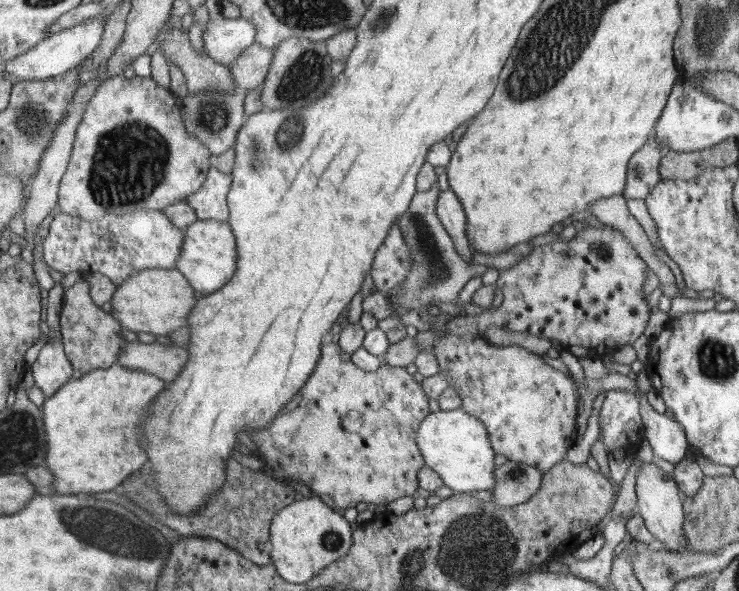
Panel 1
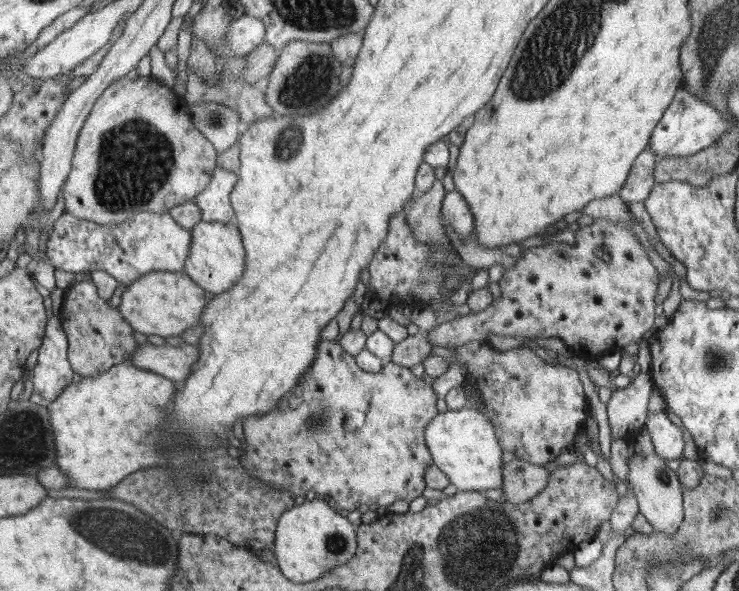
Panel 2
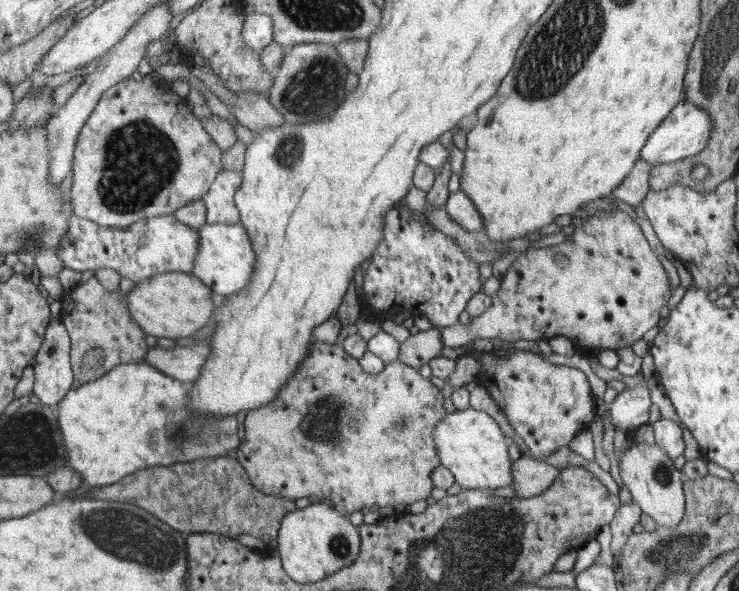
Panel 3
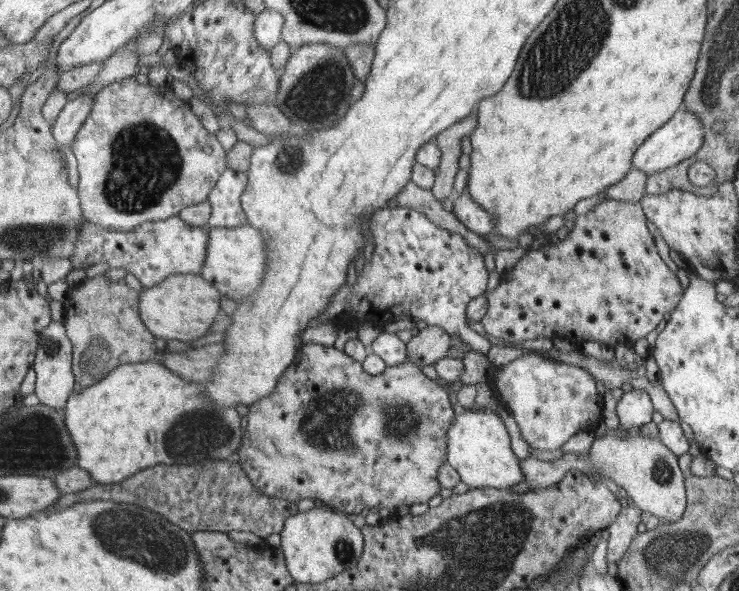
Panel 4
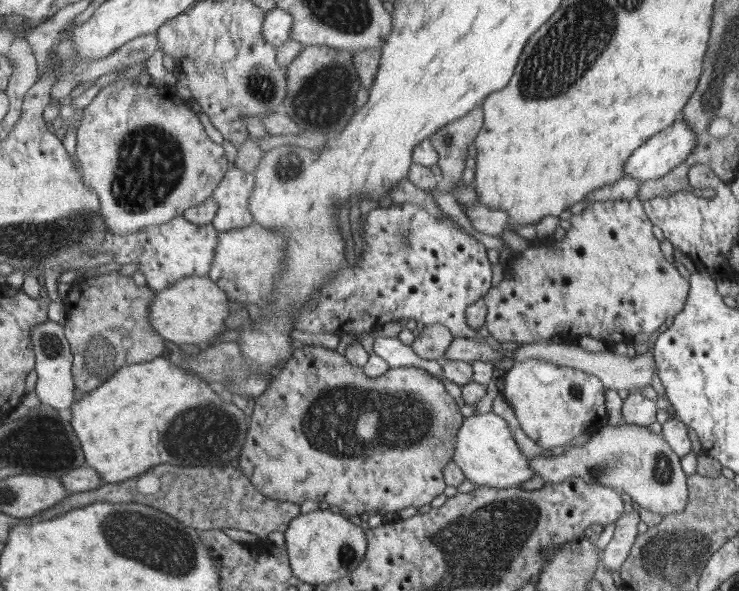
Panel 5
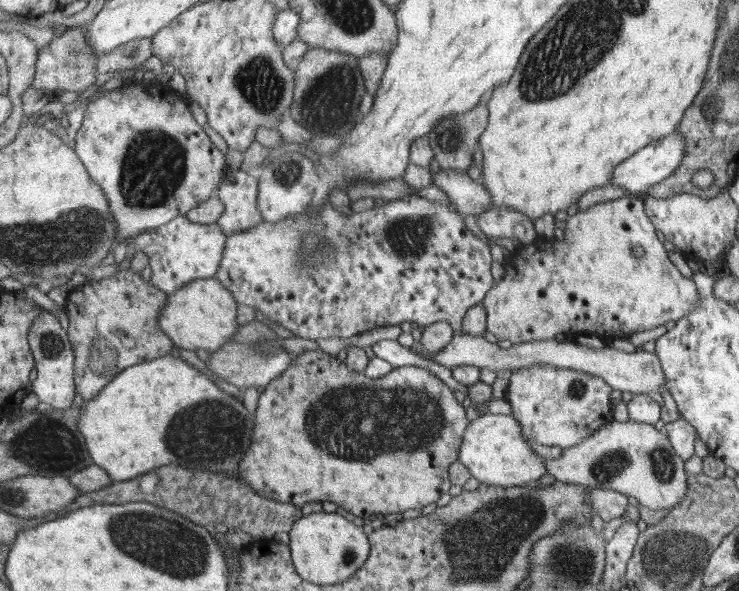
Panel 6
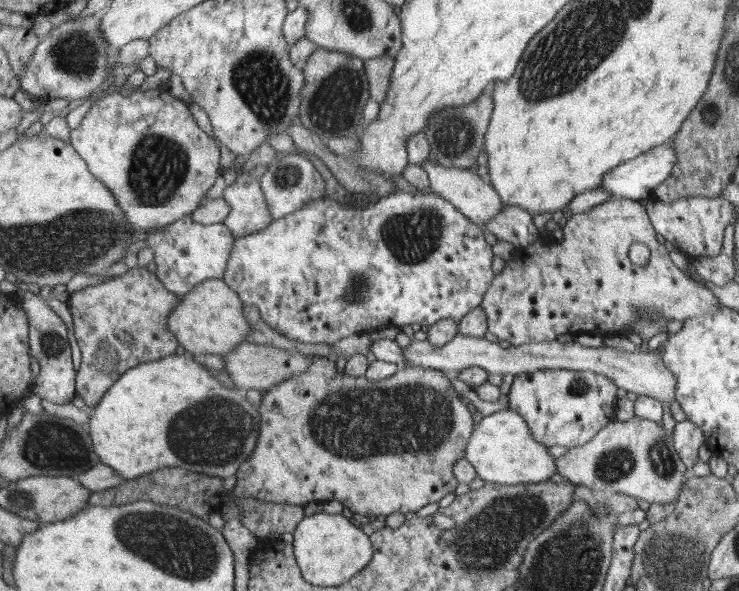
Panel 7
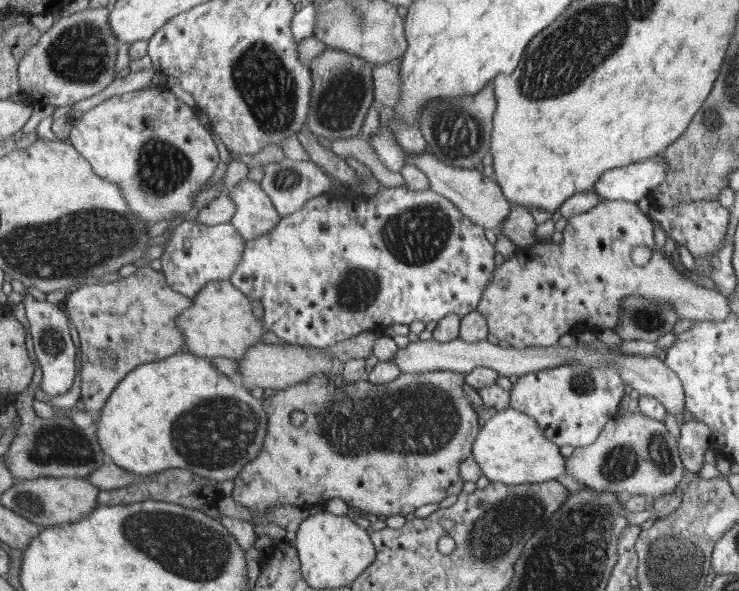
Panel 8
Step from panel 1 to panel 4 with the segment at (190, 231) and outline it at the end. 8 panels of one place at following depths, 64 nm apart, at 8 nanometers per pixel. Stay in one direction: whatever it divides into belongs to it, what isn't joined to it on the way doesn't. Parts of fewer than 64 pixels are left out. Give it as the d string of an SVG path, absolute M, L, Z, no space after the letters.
M248 224L234 227L211 227L211 246L200 275L210 281L224 296L240 300L264 284L268 272L268 242L258 228Z

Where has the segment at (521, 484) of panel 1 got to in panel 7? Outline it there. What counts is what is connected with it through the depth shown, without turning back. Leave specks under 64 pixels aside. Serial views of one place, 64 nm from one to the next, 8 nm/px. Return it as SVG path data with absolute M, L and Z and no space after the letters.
M629 417L629 420L613 421L604 427L588 444L572 447L562 456L557 458L558 474L574 484L582 484L591 488L597 495L618 494L627 495L637 499L644 506L666 505L675 503L679 499L682 484L685 484L684 472L686 465L674 450L674 438L664 432L660 424L637 418Z

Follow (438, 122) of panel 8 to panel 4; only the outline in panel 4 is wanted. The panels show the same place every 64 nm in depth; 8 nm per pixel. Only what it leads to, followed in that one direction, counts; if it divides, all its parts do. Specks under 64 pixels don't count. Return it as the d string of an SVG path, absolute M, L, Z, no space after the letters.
M474 112L466 120L460 120L458 124L454 124L452 127L447 128L446 131L435 136L436 145L442 151L442 164L439 166L440 173L435 176L435 183L430 189L430 194L438 202L443 203L452 194L455 176L460 169L458 158L462 152L462 139L466 135L470 136L477 126L479 126L479 117L478 113Z

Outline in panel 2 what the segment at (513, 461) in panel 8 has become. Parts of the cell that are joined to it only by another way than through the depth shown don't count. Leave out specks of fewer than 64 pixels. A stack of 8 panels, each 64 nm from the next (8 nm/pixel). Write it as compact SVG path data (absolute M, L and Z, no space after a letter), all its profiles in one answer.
M468 406L458 411L440 413L426 427L426 439L435 458L433 465L447 474L450 484L454 484L459 492L485 492L503 486L505 468L500 462L503 446L499 444L494 425L483 413Z

